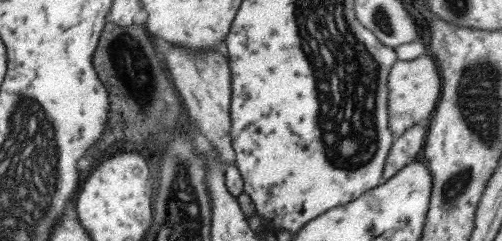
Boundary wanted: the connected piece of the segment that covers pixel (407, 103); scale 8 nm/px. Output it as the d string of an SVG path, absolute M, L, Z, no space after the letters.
M421 54L413 60L397 60L387 75L387 125L393 137L430 119L440 94L440 75L434 60Z

